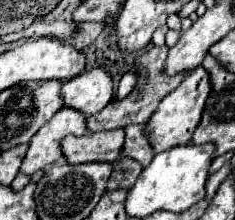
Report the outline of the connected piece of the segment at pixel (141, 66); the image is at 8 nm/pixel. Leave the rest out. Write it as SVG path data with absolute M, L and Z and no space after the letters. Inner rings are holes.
M163 44L163 46L151 46L141 56L137 56L137 60L133 64L133 68L137 70L137 84L131 90L131 94L125 100L121 100L121 102L113 100L101 112L89 116L87 118L87 128L91 132L101 132L101 130L111 130L111 128L125 128L129 124L145 124L145 120L149 120L153 116L153 112L157 110L157 106L163 100L163 96L169 94L171 90L175 90L181 84L181 80L189 74L189 72L179 72L177 76L165 76L163 68L165 68L167 52L169 52L169 46Z

